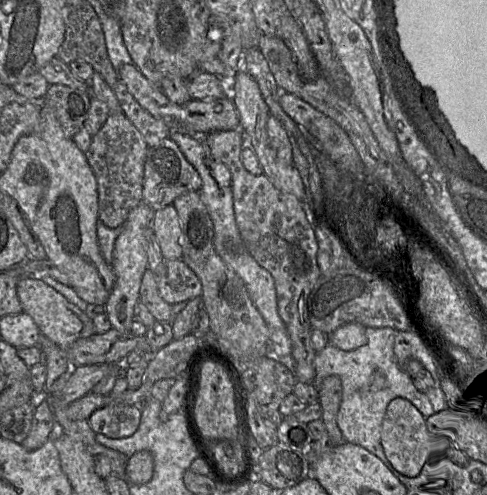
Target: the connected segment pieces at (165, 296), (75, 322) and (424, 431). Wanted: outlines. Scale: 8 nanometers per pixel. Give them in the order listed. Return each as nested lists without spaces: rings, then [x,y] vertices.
[[[164,259],[153,273],[161,298],[170,305],[199,297],[202,293],[199,278],[182,259]]]
[[[21,277],[16,290],[23,312],[33,319],[41,335],[54,343],[62,352],[77,339],[95,334],[92,320],[86,313],[41,279]]]
[[[397,397],[387,406],[381,425],[381,445],[386,458],[398,472],[419,478],[426,473],[435,456],[437,440],[422,413],[407,399]]]

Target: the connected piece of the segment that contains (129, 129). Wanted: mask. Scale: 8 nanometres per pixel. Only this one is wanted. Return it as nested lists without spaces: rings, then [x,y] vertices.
[[[123,112],[109,114],[103,126],[85,152],[86,159],[95,175],[98,187],[98,219],[108,228],[121,227],[130,211],[142,201],[144,162],[147,143],[139,130],[130,122]]]

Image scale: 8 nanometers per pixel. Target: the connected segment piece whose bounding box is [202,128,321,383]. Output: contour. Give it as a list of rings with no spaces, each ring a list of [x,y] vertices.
[[[240,128],[210,132],[202,141],[211,157],[222,162],[230,171],[234,216],[245,249],[274,279],[278,314],[291,341],[295,376],[300,382],[313,383],[316,352],[310,343],[312,328],[308,319],[307,298],[321,272],[316,259],[318,245],[306,206],[294,196],[275,188],[263,173],[252,174],[244,168],[240,152],[247,143]]]

